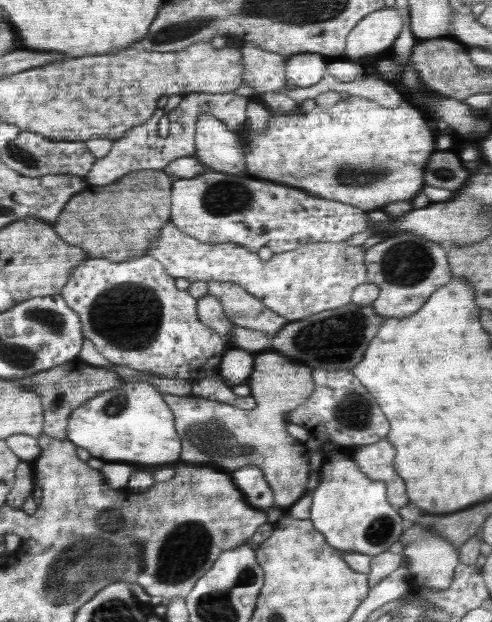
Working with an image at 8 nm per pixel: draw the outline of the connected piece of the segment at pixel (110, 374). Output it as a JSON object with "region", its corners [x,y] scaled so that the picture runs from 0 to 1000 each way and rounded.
{"region":[[[159,571],[144,580],[126,584],[124,588],[75,598],[49,608],[35,608],[35,616],[51,624],[51,629],[79,635],[89,667],[85,698],[130,707],[136,707],[134,688],[140,670],[154,656],[169,648],[181,648],[185,641],[193,640],[193,635],[205,635],[224,625],[250,619],[234,598],[183,588]]]}

